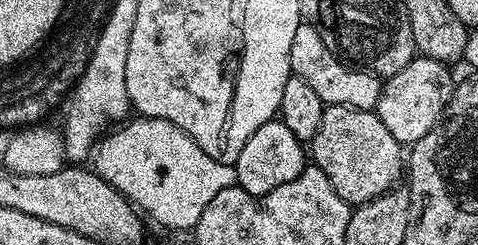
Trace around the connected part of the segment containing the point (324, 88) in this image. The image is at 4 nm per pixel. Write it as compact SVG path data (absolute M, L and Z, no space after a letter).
M308 22L299 23L292 37L290 69L293 75L300 77L300 81L305 81L319 95L324 105L374 111L380 101L383 80L373 71L351 65L339 58L335 51L324 45L324 37L320 37L320 33L316 33L316 29Z

